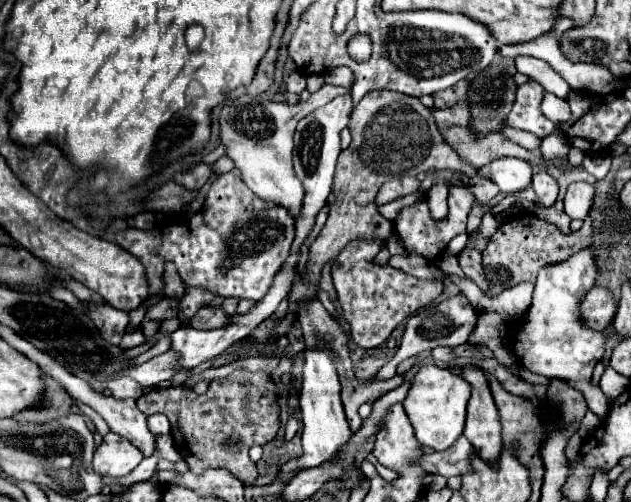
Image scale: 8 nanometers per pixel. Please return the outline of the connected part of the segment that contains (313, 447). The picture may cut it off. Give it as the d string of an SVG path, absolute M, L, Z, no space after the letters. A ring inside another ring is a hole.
M330 345L318 347L314 351L306 351L304 363L304 379L302 379L302 393L300 393L300 409L302 409L302 457L292 459L283 465L283 472L277 475L282 481L288 481L300 471L326 465L336 459L342 447L350 441L352 431L348 427L342 401L340 401L340 381L330 357Z

